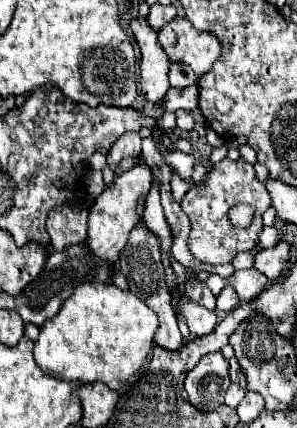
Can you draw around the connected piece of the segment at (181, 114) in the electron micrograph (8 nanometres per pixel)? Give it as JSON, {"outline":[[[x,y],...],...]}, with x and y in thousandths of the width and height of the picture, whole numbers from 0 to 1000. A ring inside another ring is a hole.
{"outline":[[[603,255],[589,269],[596,269],[596,297],[603,297],[609,306],[643,306],[643,301],[650,301],[657,283],[650,283],[650,269],[643,269],[643,259]]]}

